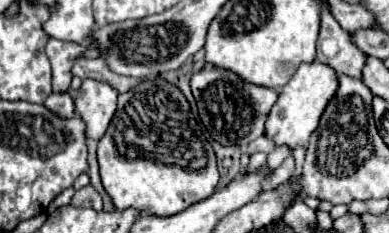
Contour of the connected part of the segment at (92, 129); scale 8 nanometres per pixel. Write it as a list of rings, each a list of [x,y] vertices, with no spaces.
[[[83,80],[75,98],[75,114],[85,122],[87,138],[99,140],[105,134],[117,110],[117,96],[119,92],[105,82]]]

